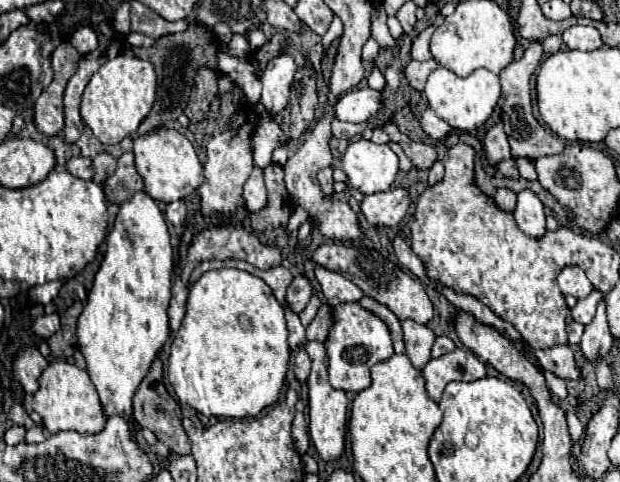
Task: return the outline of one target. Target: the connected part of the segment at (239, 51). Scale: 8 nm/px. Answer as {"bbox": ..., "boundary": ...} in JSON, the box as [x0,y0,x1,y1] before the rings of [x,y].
{"bbox":[227,34,249,58],"boundary":[[[235,34],[227,46],[229,46],[229,56],[233,58],[245,58],[249,54],[249,42],[245,36]]]}

